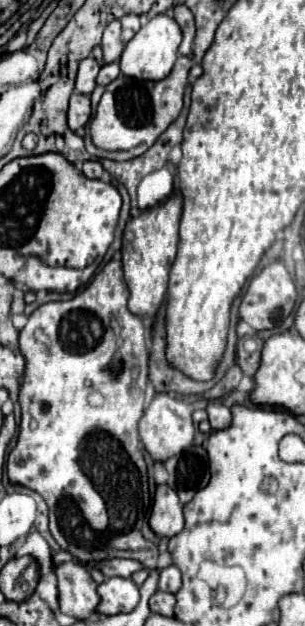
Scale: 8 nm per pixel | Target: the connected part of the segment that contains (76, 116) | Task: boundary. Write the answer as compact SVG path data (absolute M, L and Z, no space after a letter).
M75 91L75 93L71 95L71 101L69 101L69 113L67 113L69 129L71 129L71 131L83 129L85 123L89 121L89 117L91 117L91 101L89 101L89 97Z

